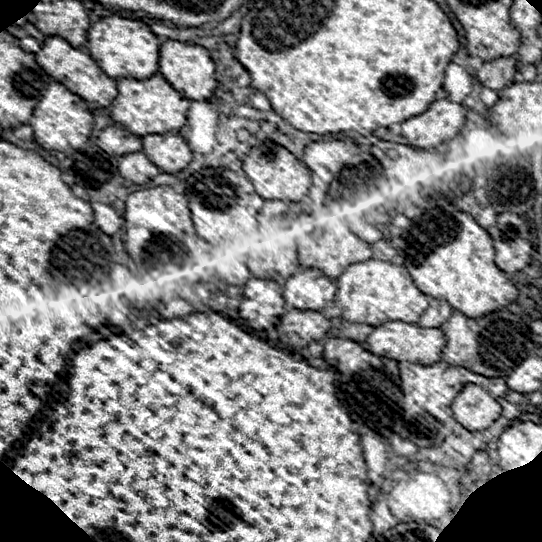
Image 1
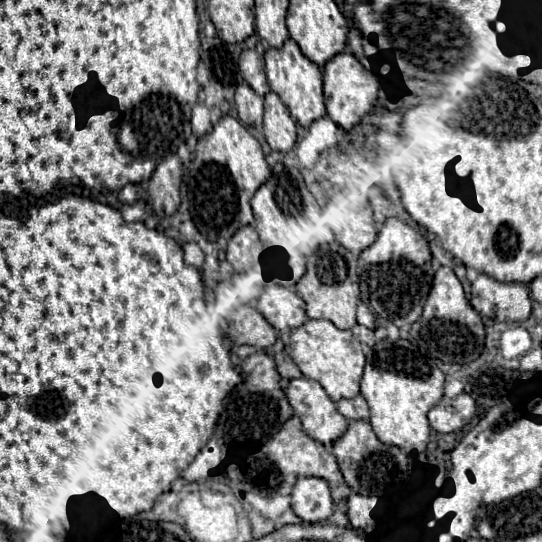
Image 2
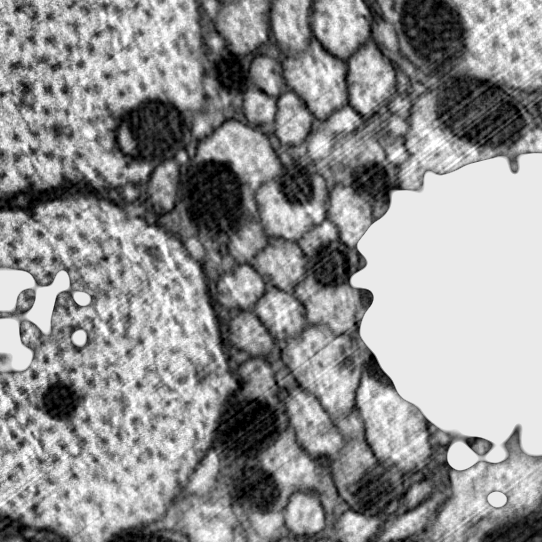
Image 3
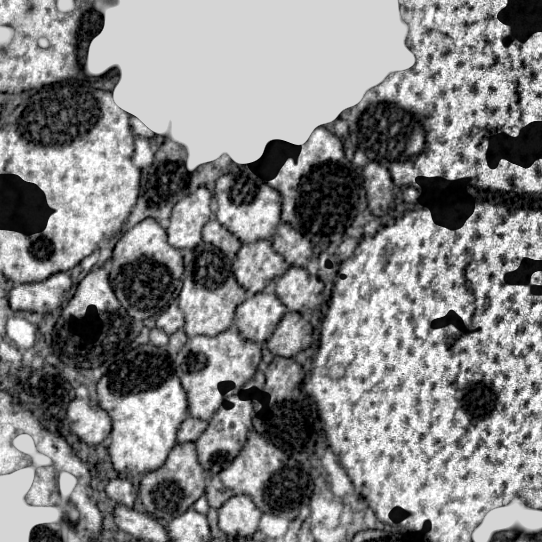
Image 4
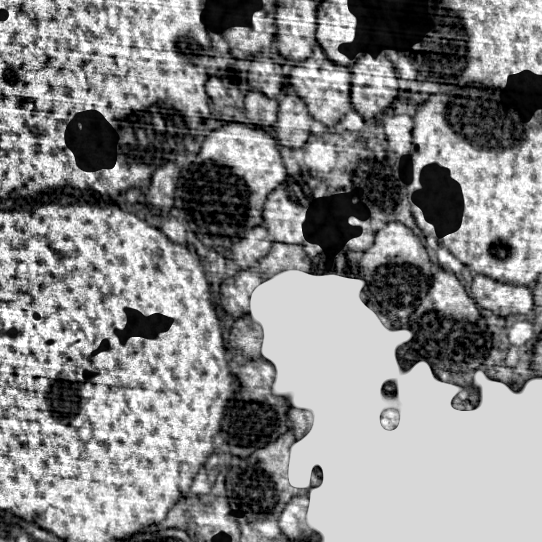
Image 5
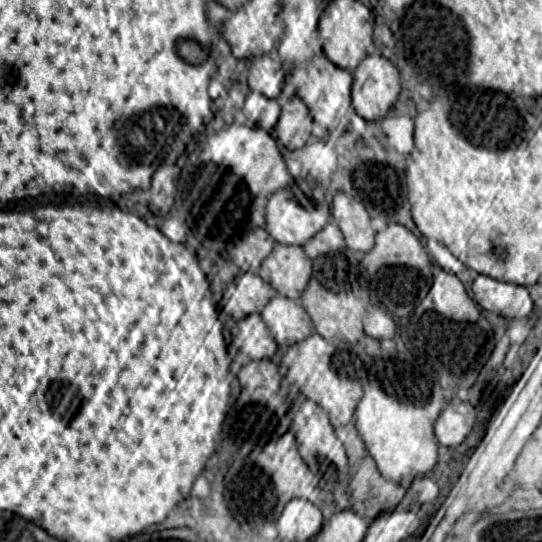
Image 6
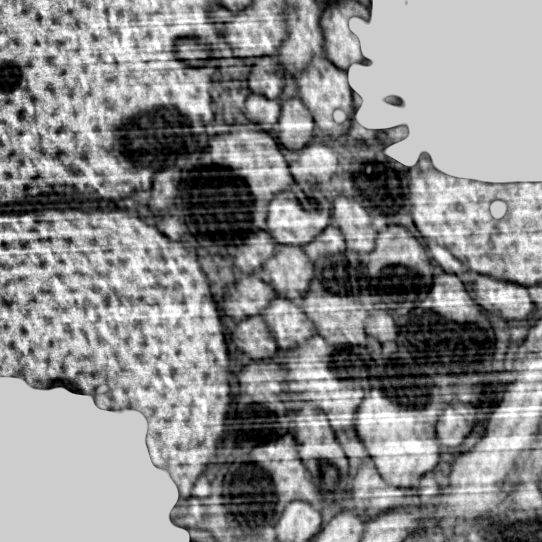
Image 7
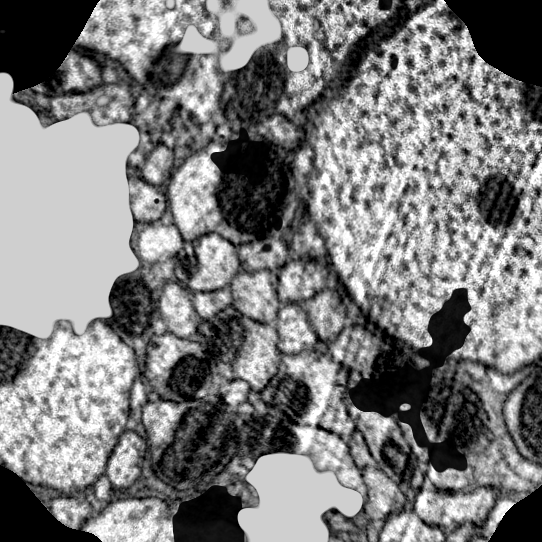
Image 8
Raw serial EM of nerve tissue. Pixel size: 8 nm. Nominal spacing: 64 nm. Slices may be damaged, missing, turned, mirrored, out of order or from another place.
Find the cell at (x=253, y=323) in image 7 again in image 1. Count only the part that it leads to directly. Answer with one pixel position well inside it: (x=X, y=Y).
(x=297, y=329)

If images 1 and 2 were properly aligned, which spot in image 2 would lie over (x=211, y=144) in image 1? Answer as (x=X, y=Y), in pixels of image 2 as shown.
(x=313, y=158)

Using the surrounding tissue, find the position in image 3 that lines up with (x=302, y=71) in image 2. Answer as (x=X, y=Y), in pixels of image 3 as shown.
(x=323, y=65)

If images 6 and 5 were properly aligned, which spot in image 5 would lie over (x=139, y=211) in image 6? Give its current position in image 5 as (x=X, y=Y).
(x=139, y=211)

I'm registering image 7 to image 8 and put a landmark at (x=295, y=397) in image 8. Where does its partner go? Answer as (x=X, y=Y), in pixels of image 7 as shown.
(x=347, y=373)

